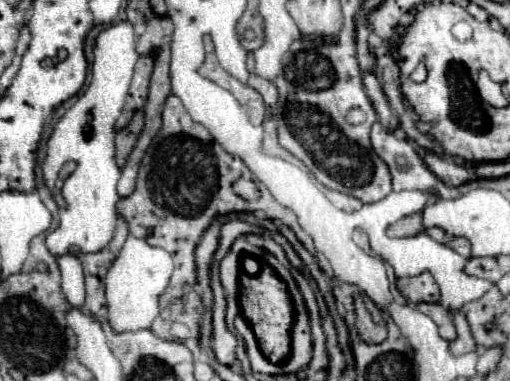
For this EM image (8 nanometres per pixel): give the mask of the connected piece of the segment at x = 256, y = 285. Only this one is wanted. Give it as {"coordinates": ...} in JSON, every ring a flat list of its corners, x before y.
{"coordinates":[[261,264,259,274,255,274,255,276,249,276,247,272,243,272,239,276,239,284,241,284,239,306,241,306,241,312,247,320,247,324,255,332,261,352,271,362,285,360,291,350,289,332,291,332,291,324,293,324,293,306,291,306,291,298,289,298,285,282,273,272,273,268,269,264]]}

